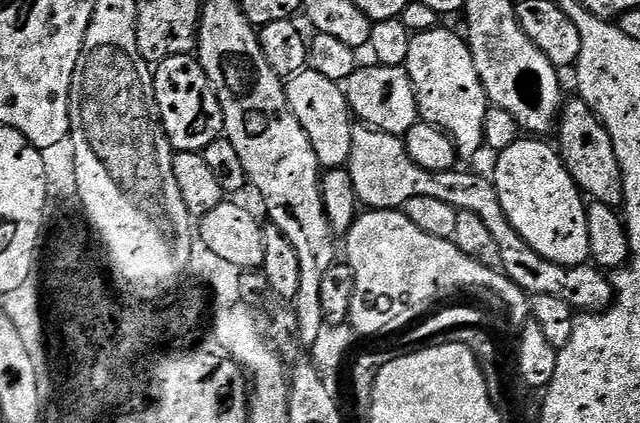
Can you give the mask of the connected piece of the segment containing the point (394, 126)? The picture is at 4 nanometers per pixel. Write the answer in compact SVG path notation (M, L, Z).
M357 67L342 84L352 115L361 125L402 138L415 126L420 115L414 86L404 68L371 67Z

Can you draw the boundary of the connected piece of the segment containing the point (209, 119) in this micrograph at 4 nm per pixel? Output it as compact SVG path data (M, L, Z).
M195 55L166 58L155 65L152 77L156 108L160 112L160 122L164 133L176 152L203 153L210 142L221 139L224 132L224 115L212 83Z

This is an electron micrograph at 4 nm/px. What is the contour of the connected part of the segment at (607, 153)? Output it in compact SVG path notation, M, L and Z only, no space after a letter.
M579 98L571 100L561 107L558 123L554 129L560 161L564 163L570 178L574 178L574 182L589 201L619 209L624 202L624 187L622 166L618 166L614 142L610 142L606 126L594 115L586 101Z

